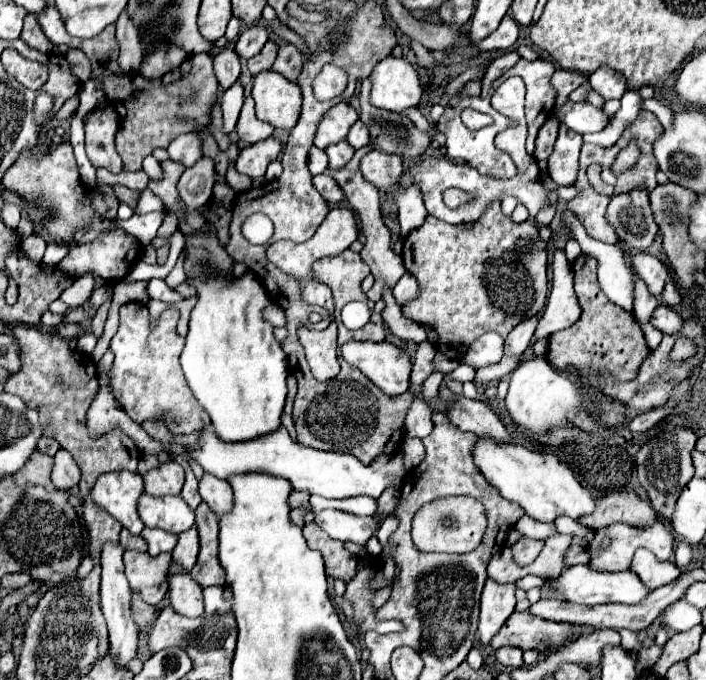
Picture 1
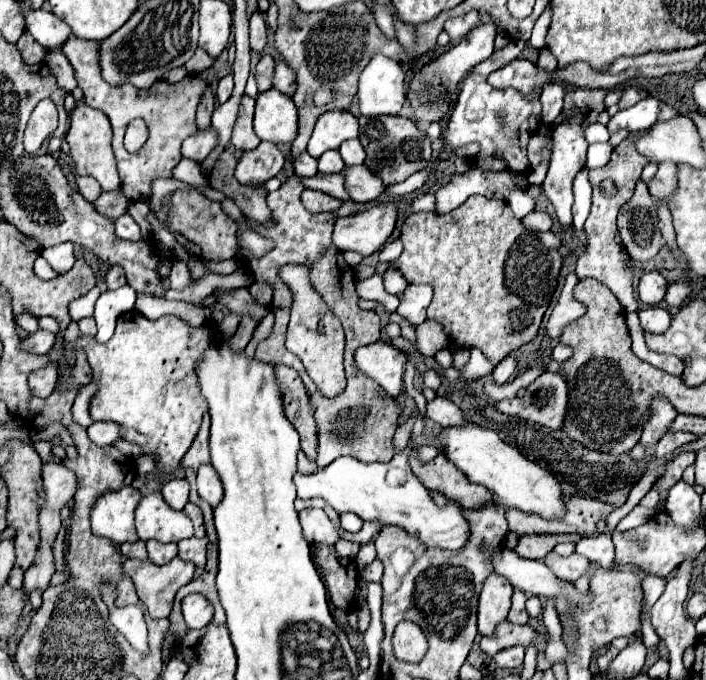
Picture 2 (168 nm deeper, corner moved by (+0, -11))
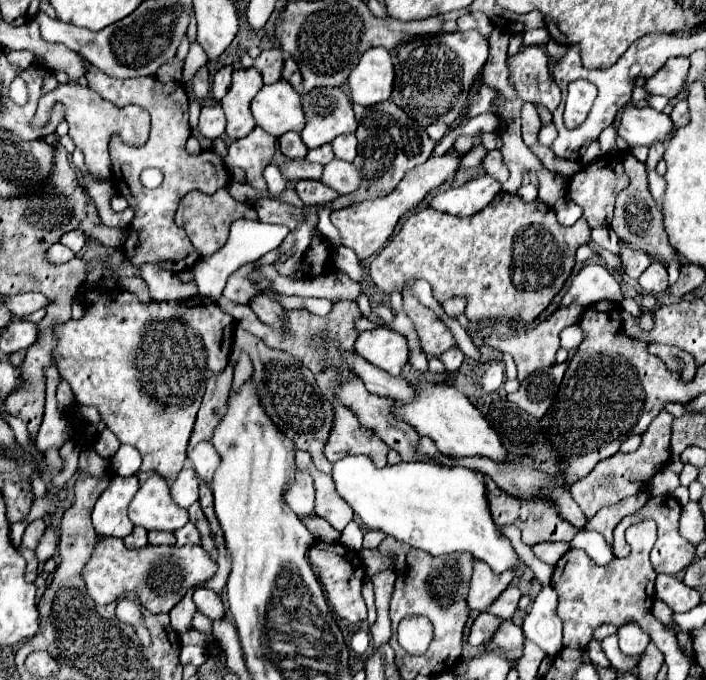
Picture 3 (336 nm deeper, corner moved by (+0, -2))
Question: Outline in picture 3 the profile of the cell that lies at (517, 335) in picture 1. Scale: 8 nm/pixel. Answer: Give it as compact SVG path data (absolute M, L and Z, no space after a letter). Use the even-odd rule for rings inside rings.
M491 361L481 377L481 387L485 393L495 393L505 381L505 363Z

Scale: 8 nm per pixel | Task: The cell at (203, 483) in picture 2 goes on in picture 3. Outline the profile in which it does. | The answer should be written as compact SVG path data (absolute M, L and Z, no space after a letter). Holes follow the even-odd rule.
M201 441L199 445L195 445L191 451L189 451L189 459L197 471L197 475L205 481L205 483L211 483L213 479L213 473L215 469L219 467L219 453L215 451L213 443L209 441Z

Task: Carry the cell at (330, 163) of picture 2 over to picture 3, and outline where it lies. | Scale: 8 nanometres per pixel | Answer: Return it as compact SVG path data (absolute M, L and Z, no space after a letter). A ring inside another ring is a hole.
M321 145L321 147L317 147L317 149L311 149L305 159L307 159L307 161L313 161L313 163L325 165L325 163L329 163L333 157L335 157L335 155L333 155L331 145Z

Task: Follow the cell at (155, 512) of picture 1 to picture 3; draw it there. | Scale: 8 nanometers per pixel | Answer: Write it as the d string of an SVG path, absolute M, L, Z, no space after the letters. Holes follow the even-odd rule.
M153 473L131 499L129 519L133 525L141 525L147 531L177 531L189 521L187 509L175 505L167 481L157 473Z

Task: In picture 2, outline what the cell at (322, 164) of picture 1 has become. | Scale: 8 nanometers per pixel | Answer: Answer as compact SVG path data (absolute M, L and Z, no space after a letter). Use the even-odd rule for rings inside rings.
M303 152L299 158L293 160L293 170L295 170L295 174L301 176L301 178L311 178L311 176L319 174L319 170L317 170L317 160L315 160L313 156L309 156L307 152Z

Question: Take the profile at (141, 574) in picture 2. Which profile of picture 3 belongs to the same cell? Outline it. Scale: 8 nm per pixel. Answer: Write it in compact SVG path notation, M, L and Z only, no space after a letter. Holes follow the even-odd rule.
M103 537L95 543L93 555L81 571L87 593L97 605L117 601L127 593L137 593L141 605L153 615L169 613L189 589L207 583L217 573L215 559L199 545L145 545L141 549L127 549L123 539Z

